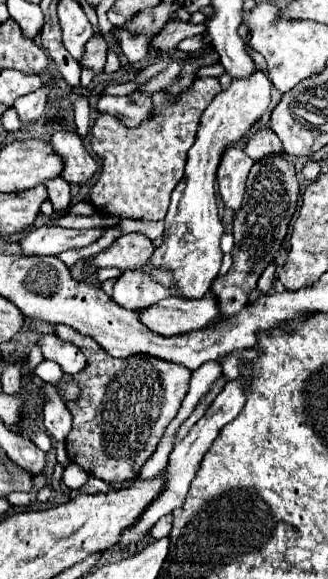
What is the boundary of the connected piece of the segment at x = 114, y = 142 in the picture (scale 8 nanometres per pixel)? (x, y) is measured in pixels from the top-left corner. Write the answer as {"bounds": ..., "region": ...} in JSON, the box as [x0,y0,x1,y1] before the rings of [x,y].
{"bounds":[89,77,219,221],"region":[[[199,77],[187,93],[179,95],[177,103],[161,103],[157,113],[137,129],[121,127],[121,123],[109,115],[97,115],[91,129],[91,147],[101,157],[103,171],[89,193],[97,213],[145,221],[165,219],[169,195],[181,181],[187,163],[187,151],[197,135],[201,113],[219,91],[219,79]]]}

